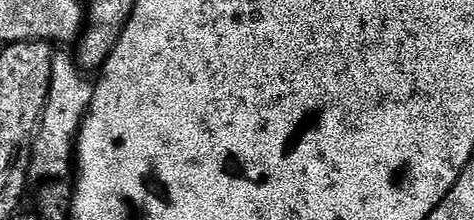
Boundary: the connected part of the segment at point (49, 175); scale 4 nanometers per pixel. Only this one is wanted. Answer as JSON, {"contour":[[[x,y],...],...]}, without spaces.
{"contour":[[[71,55],[52,57],[52,77],[50,94],[44,107],[44,117],[40,119],[40,129],[36,131],[36,142],[32,145],[31,175],[40,182],[63,181],[74,168],[76,138],[92,99],[94,84],[82,71]]]}

